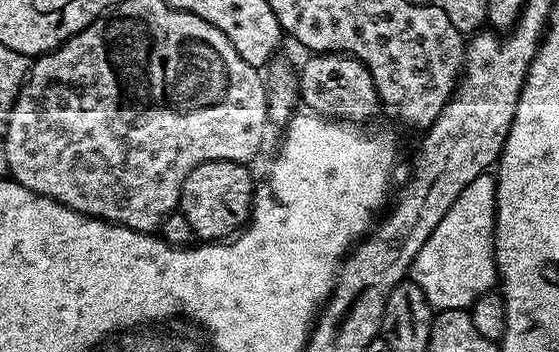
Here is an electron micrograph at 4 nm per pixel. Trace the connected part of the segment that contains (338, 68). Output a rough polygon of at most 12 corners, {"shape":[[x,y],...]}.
{"shape":[[312,53],[305,110],[365,123],[381,110],[374,79],[348,53]]}

